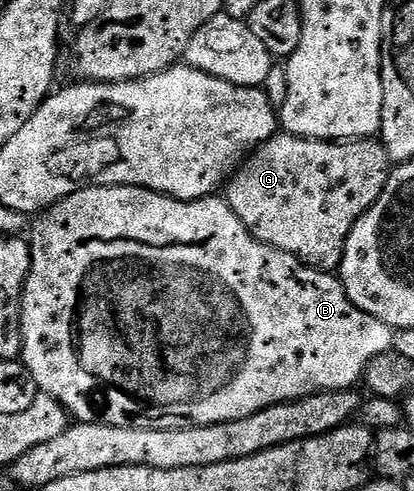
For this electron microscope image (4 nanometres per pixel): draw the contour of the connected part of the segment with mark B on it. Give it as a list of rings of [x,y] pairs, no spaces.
[[[90,185],[89,188],[77,191],[68,197],[63,197],[57,204],[50,205],[43,210],[34,218],[29,229],[30,233],[31,266],[29,267],[29,279],[25,279],[25,291],[21,303],[21,335],[23,336],[21,360],[24,367],[29,371],[29,375],[33,375],[40,393],[57,399],[57,403],[61,403],[63,409],[66,409],[76,422],[101,423],[109,427],[184,429],[185,427],[201,427],[213,423],[225,423],[233,419],[245,419],[262,409],[280,405],[286,401],[300,401],[302,397],[309,397],[312,393],[324,393],[334,389],[355,389],[362,382],[363,372],[367,370],[367,364],[377,355],[392,352],[395,343],[396,330],[385,323],[381,323],[381,319],[361,311],[361,307],[354,305],[347,292],[343,290],[343,282],[339,280],[334,272],[315,269],[312,265],[306,265],[304,261],[300,261],[298,257],[293,256],[291,253],[281,251],[272,245],[263,245],[245,227],[245,223],[241,223],[241,219],[237,219],[237,215],[233,215],[233,211],[228,207],[226,200],[219,195],[202,197],[199,201],[178,201],[176,197],[166,197],[163,193],[155,193],[151,189],[140,189],[137,185]]]

